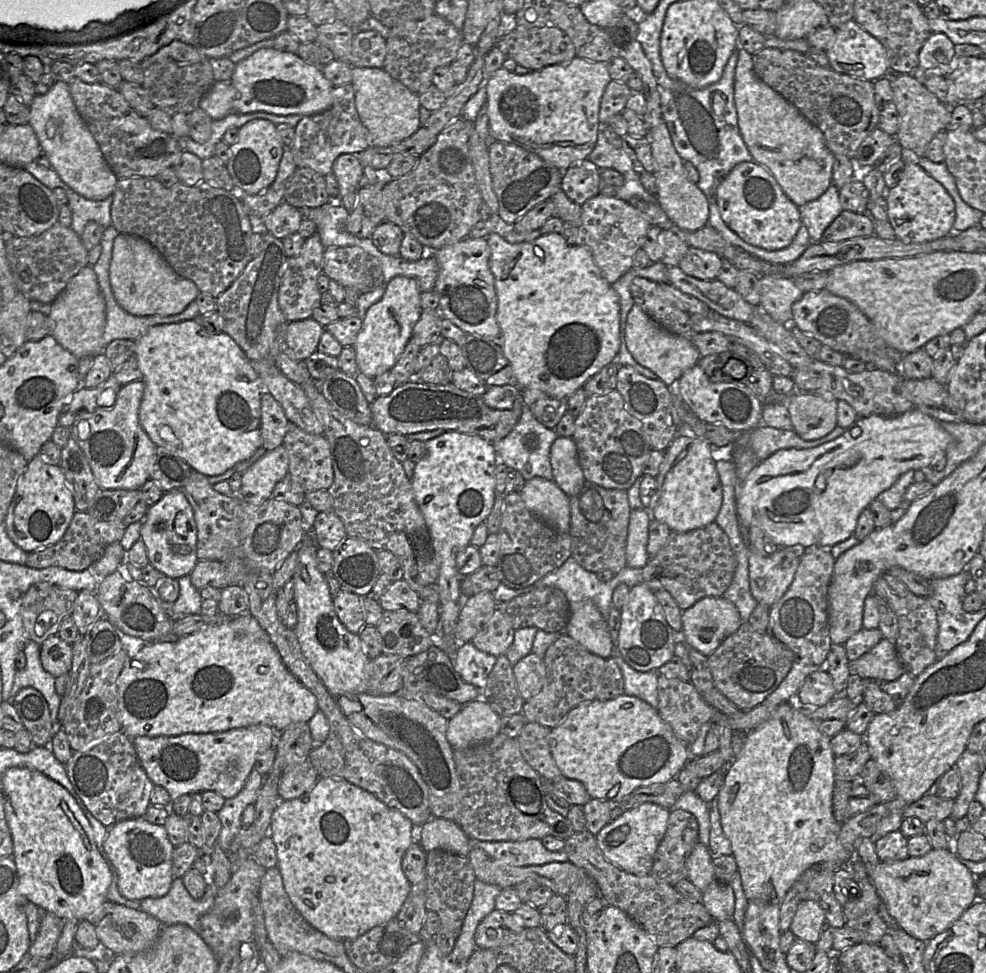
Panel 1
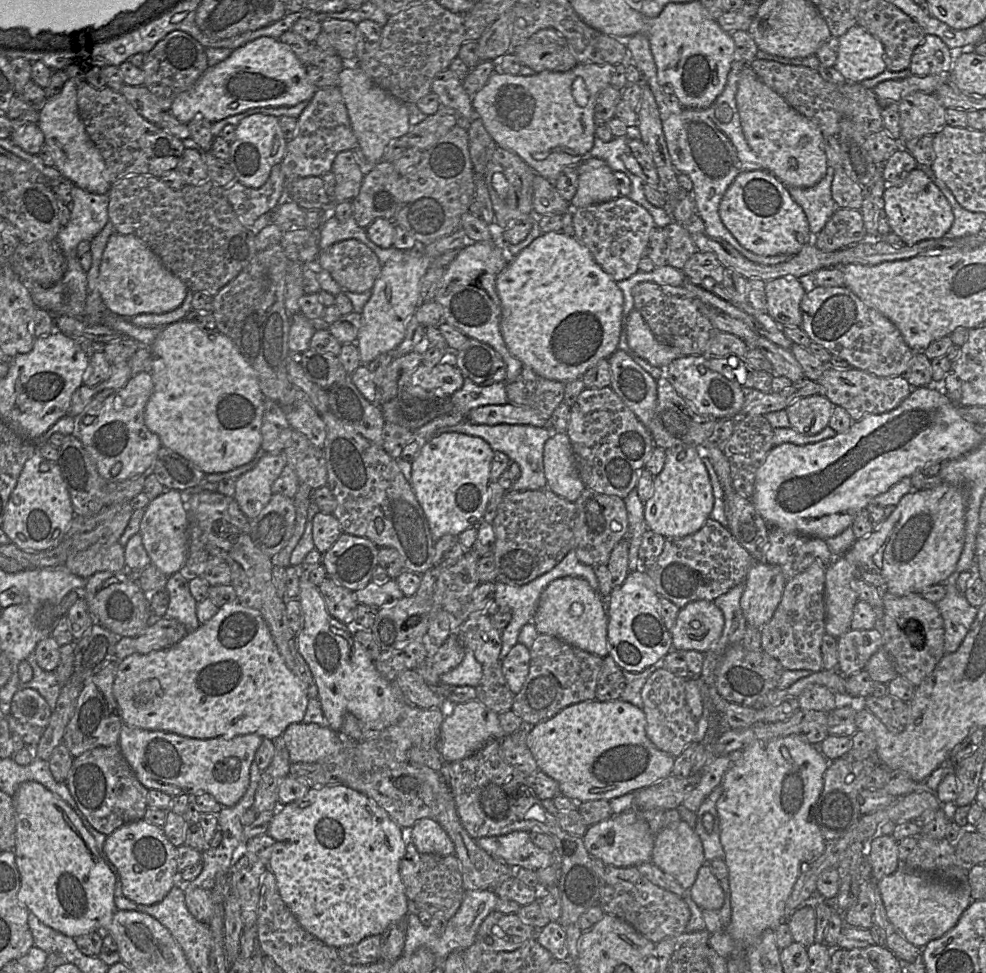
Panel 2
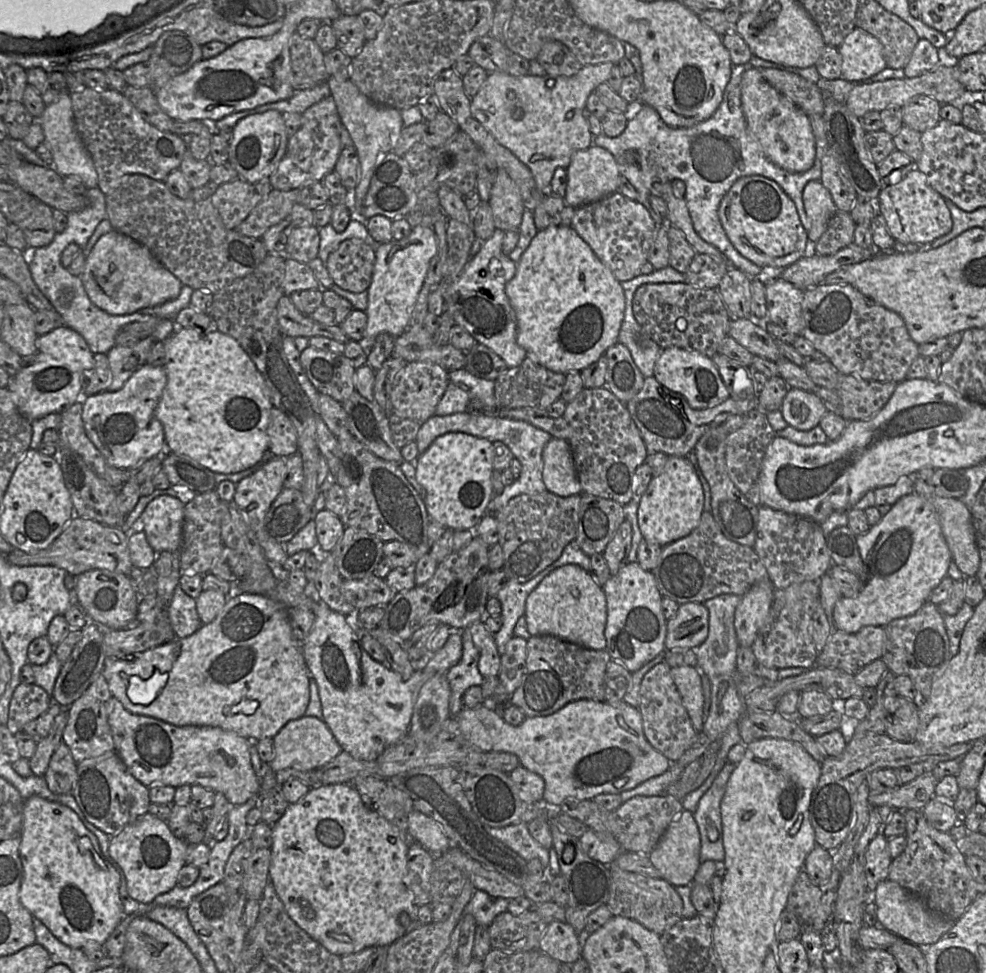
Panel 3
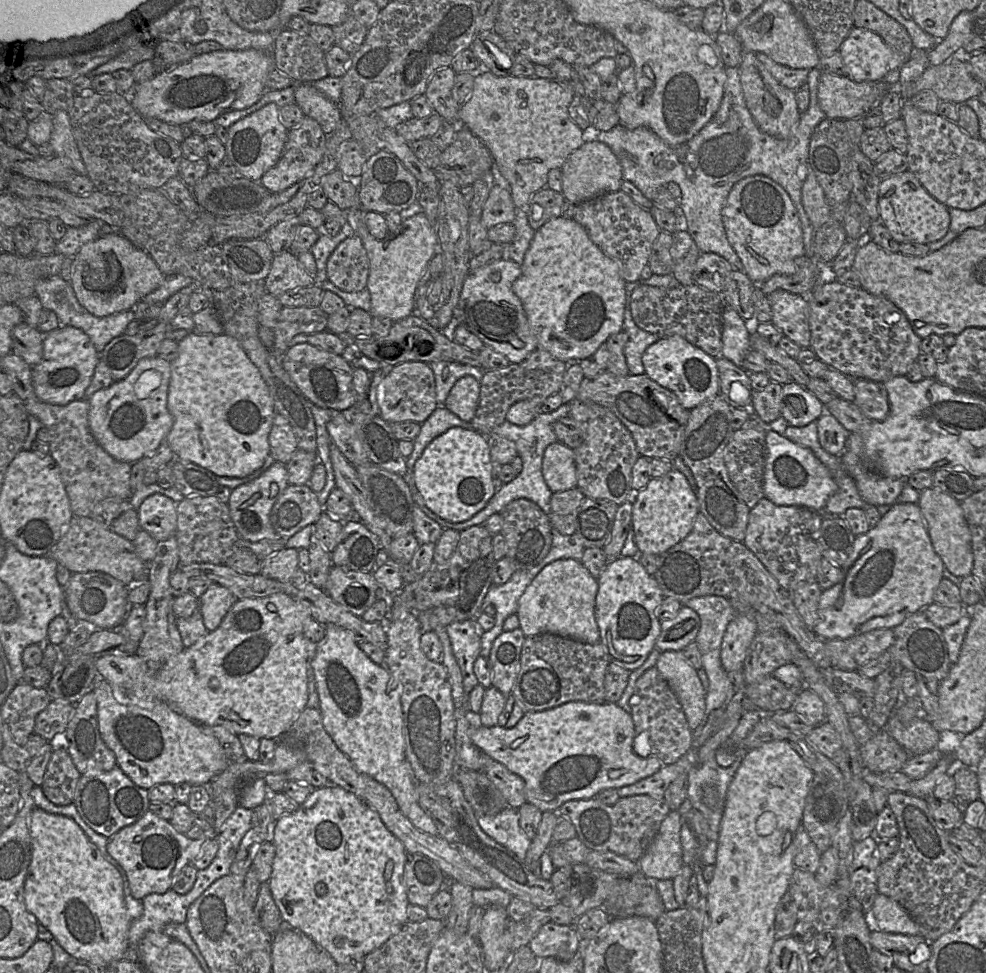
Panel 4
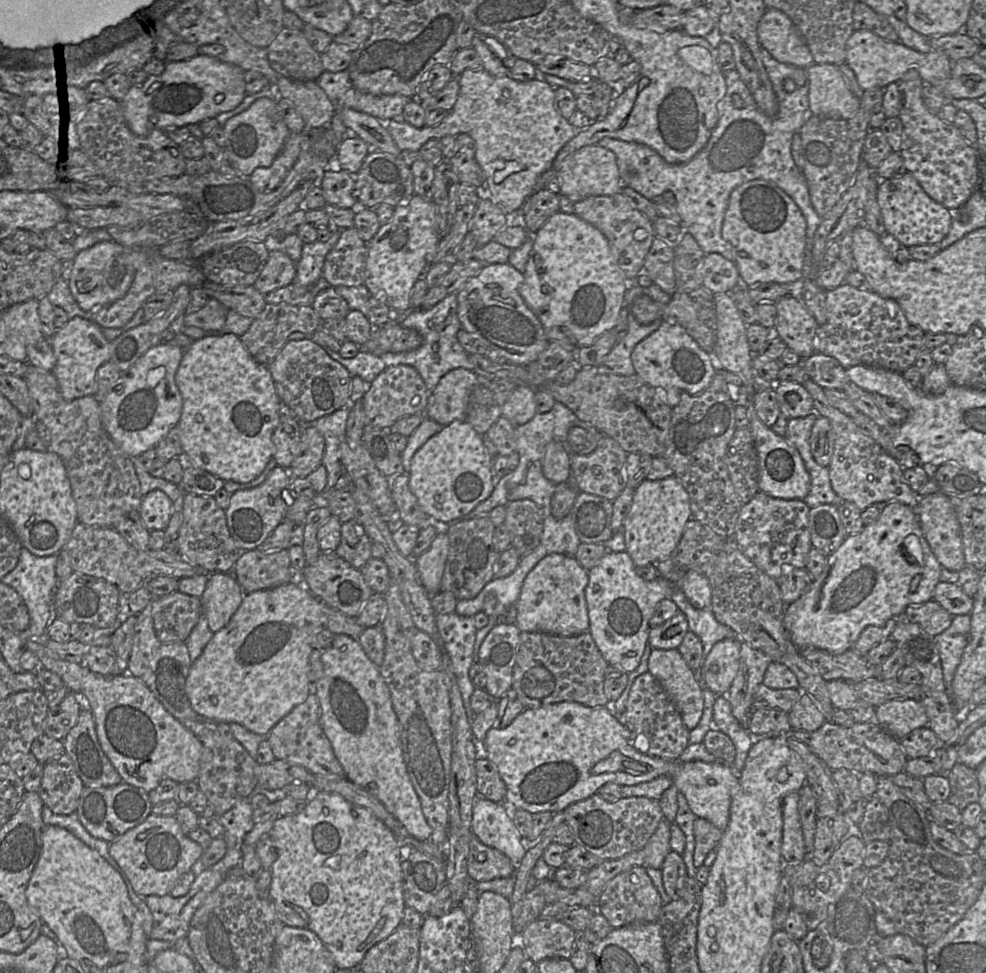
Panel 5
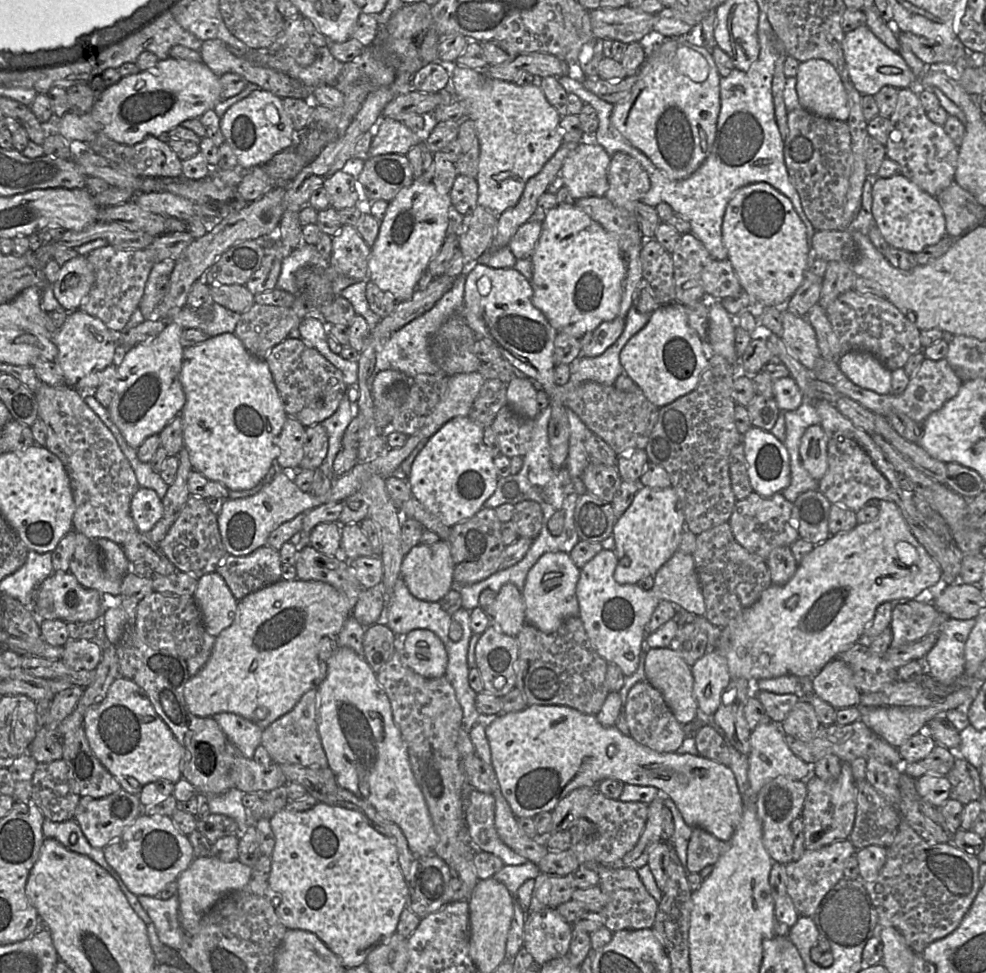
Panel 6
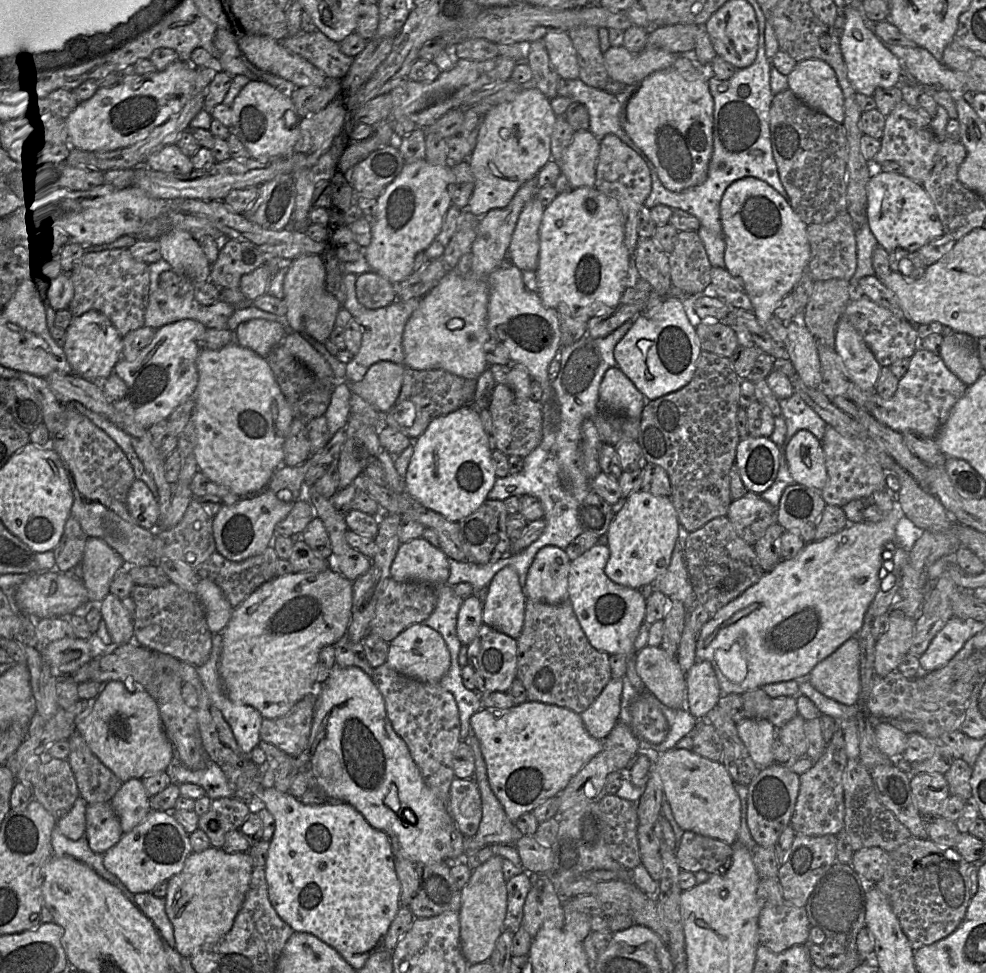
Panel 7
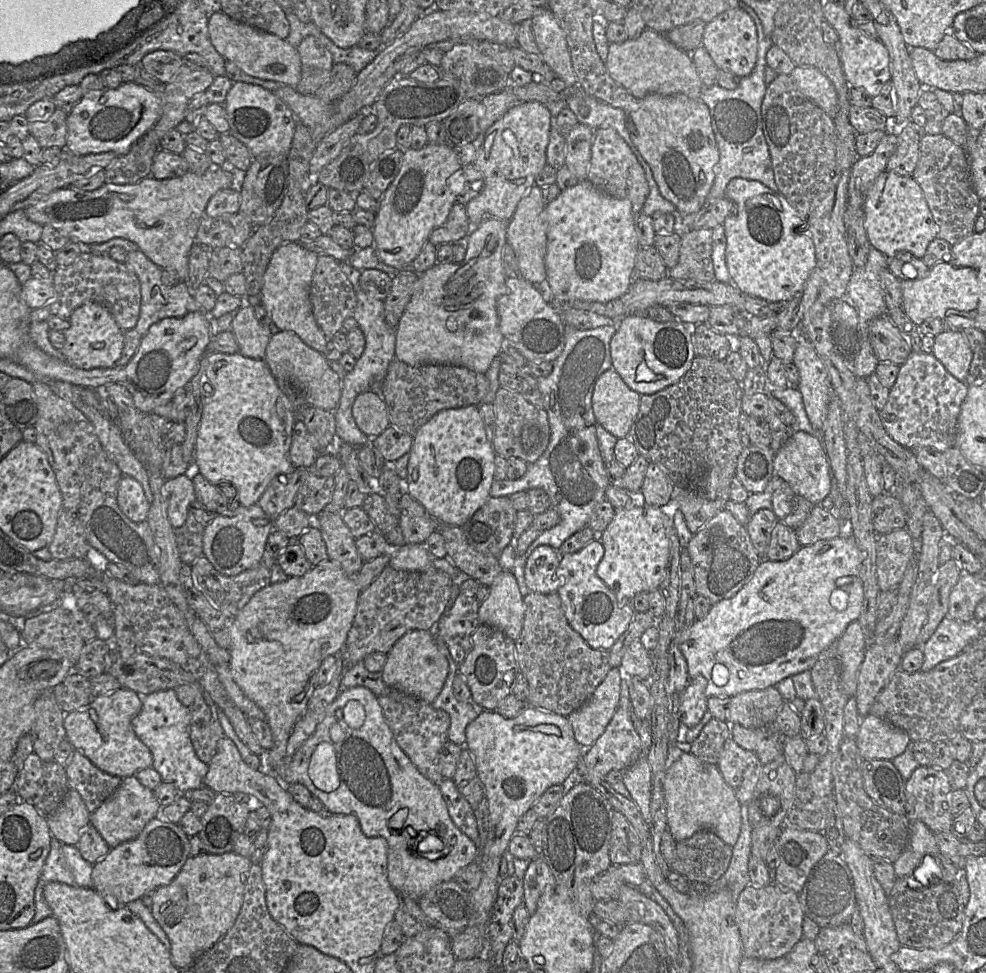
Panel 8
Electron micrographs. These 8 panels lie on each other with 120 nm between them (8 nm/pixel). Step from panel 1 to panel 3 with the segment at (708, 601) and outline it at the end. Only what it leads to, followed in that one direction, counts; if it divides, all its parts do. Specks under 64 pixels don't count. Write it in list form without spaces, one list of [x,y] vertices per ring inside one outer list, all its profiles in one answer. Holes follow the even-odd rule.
[[[704,603],[681,604],[676,615],[667,621],[665,649],[696,648],[707,638],[709,612]]]

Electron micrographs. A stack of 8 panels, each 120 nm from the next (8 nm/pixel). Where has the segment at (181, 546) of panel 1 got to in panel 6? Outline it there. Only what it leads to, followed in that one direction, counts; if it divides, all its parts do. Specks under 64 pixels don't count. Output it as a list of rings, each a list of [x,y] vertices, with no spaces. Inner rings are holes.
[[[139,487],[132,497],[130,511],[138,531],[147,533],[163,517],[162,499],[155,490]]]

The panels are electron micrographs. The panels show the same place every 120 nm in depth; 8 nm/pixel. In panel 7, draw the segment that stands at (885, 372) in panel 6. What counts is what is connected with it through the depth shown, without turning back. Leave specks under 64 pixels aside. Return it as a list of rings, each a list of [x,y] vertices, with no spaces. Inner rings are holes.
[[[843,315],[836,326],[835,350],[852,383],[861,389],[874,389],[882,366],[862,336]]]

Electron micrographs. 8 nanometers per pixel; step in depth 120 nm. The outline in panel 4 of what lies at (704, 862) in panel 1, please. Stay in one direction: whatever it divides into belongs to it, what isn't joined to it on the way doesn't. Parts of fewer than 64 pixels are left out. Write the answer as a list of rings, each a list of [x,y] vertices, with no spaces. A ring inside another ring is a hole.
[[[670,811],[657,835],[639,859],[640,872],[647,878],[673,880],[684,865],[681,845],[682,816]]]

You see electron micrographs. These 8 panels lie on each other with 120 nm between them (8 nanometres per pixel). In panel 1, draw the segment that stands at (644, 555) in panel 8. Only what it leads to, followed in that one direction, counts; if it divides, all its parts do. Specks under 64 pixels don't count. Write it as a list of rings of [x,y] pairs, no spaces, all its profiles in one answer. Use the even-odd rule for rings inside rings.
[[[677,436],[665,451],[656,478],[653,519],[666,524],[671,531],[687,532],[715,521],[722,505],[723,492],[712,456],[712,446],[699,437]]]

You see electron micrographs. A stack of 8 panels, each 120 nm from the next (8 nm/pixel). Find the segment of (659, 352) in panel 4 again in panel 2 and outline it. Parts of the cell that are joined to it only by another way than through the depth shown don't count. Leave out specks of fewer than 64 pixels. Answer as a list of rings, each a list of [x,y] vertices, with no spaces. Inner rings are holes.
[[[703,355],[682,356],[662,367],[662,376],[671,383],[677,393],[690,404],[696,413],[715,419],[739,418],[746,389],[736,381],[728,380],[718,372],[705,367],[705,359]]]

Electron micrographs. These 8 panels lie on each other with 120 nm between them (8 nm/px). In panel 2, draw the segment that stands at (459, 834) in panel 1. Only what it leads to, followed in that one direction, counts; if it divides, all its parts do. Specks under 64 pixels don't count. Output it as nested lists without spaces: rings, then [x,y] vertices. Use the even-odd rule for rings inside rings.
[[[422,818],[412,827],[412,842],[420,854],[447,856],[455,854],[455,846],[444,828],[432,818]]]

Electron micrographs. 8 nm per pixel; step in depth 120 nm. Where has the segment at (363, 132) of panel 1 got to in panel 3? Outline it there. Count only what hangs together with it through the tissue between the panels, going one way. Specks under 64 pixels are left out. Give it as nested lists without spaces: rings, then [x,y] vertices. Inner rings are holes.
[[[330,95],[307,108],[302,114],[299,129],[288,138],[285,155],[276,170],[268,177],[273,189],[300,189],[323,178],[335,168],[337,159],[343,149],[340,132],[343,127],[333,97]]]

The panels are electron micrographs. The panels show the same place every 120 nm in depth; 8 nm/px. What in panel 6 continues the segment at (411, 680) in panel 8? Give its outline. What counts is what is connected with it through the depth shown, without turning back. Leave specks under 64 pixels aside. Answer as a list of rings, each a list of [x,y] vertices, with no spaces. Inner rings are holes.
[[[414,629],[403,636],[402,663],[417,674],[436,679],[445,675],[448,655],[443,642],[430,630]]]

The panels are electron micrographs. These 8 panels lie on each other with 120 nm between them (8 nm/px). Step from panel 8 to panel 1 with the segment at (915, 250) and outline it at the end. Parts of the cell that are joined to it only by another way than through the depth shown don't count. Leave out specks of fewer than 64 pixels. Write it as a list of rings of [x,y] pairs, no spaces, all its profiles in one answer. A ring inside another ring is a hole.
[[[907,158],[899,182],[885,193],[888,221],[905,244],[930,242],[954,234],[955,202],[946,188],[912,158]]]

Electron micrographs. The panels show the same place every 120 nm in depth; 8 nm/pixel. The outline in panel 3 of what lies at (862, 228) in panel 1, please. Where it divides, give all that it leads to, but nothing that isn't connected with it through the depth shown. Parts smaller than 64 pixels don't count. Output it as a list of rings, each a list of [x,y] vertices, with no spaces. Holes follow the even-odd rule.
[[[837,211],[830,218],[820,239],[810,247],[810,251],[819,255],[835,254],[840,249],[853,243],[856,225],[850,212]]]

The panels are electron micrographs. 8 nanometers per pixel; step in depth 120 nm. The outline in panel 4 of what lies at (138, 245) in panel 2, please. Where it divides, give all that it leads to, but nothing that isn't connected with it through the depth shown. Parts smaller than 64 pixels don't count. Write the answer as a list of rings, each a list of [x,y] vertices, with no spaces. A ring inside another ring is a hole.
[[[117,231],[86,243],[75,255],[70,284],[78,302],[92,315],[103,317],[133,308],[164,281],[154,259]]]

